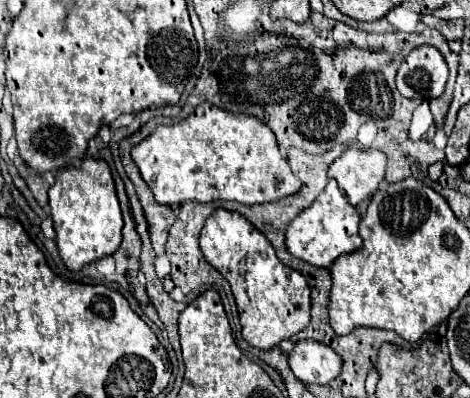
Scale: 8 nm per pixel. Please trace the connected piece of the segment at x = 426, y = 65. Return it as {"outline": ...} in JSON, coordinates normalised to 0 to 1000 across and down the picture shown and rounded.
{"outline":[[[919,113],[885,118],[855,158],[843,188],[847,229],[860,244],[923,249],[949,224],[953,163],[936,128]]]}

